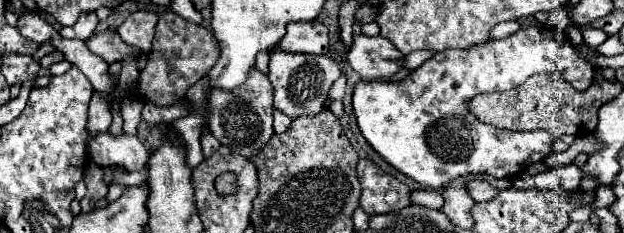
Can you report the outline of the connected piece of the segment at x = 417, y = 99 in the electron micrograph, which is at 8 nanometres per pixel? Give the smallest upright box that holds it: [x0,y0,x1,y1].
[353,28,595,188]

